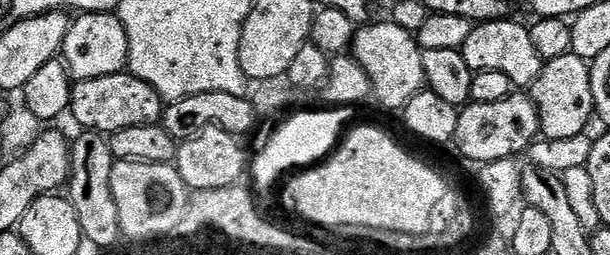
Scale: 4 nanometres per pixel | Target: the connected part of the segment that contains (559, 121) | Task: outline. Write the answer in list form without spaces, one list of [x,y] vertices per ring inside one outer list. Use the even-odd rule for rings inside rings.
[[[572,51],[562,58],[554,58],[545,63],[538,78],[532,83],[530,95],[536,103],[541,133],[547,139],[583,136],[587,129],[584,127],[594,120],[592,69],[589,61],[578,58]]]

